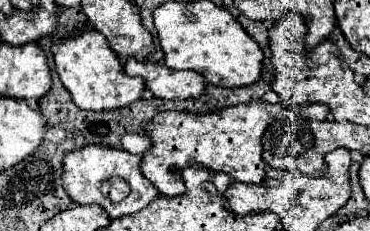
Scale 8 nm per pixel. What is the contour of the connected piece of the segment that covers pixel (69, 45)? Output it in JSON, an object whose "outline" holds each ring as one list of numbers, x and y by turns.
{"outline":[[86,27,84,31,78,31,72,37,64,37,56,43,52,43,52,53,56,61,56,71,64,83,64,87,70,91,74,103,80,109,88,111,108,111,108,109,120,109,126,107,138,99,142,99,144,81,140,77,130,77,124,73,124,67,118,59,118,55,110,49,106,37,98,33,96,29]]}

